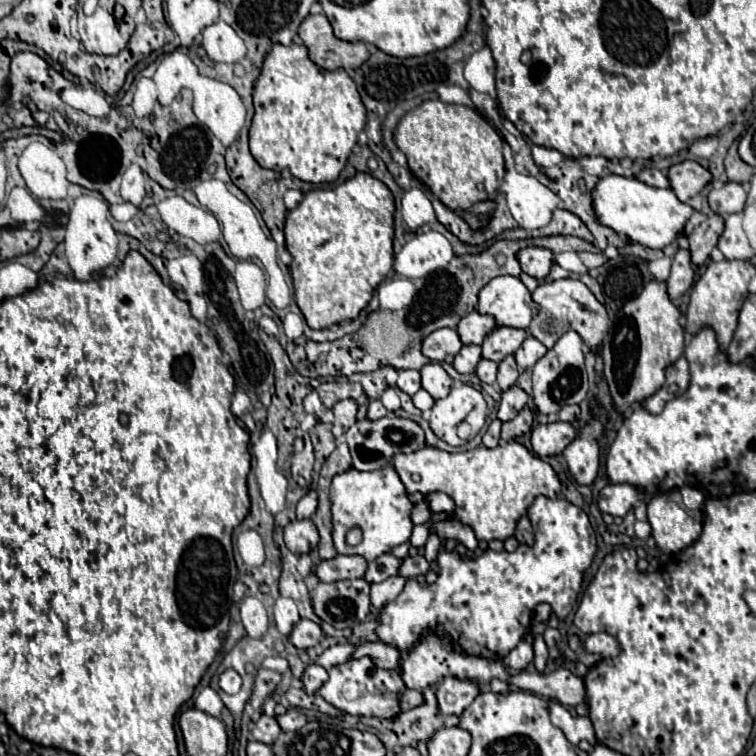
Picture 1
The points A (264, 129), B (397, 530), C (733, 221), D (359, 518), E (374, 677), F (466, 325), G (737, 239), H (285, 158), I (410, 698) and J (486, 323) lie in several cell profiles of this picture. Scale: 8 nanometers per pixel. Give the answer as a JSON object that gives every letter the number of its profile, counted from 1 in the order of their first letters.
{"A":1,"B":2,"C":3,"D":2,"E":4,"F":5,"G":3,"H":1,"I":6,"J":5}

